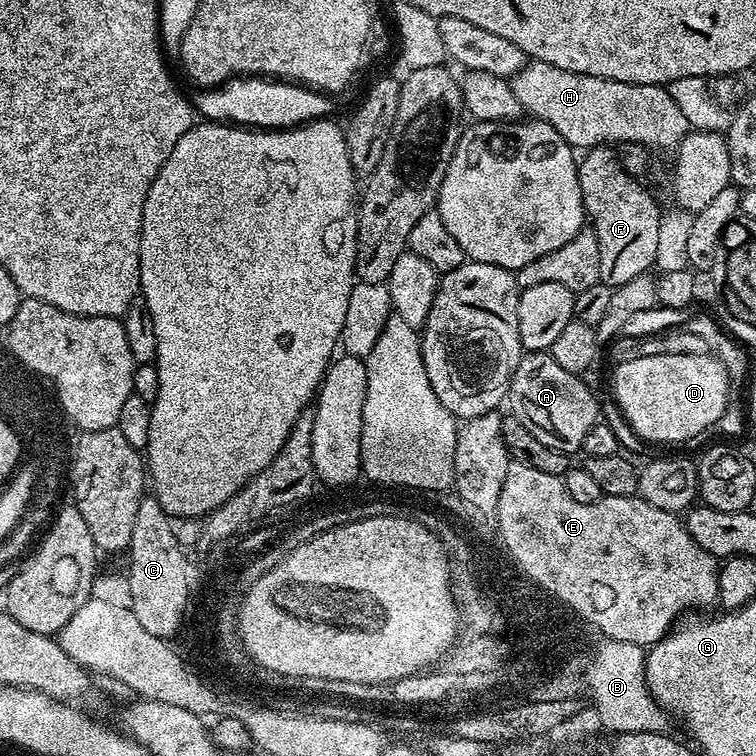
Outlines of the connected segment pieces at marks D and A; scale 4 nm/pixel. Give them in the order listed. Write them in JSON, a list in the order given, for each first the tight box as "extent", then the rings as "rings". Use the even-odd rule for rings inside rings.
[{"extent":[612,354,728,444],"rings":[[[650,354],[650,358],[634,358],[615,365],[614,371],[616,373],[612,376],[612,388],[616,391],[616,400],[620,403],[629,426],[644,440],[657,440],[660,444],[680,444],[683,440],[692,440],[703,432],[707,433],[728,408],[728,371],[724,369],[719,358],[711,354]]]},{"extent":[507,352,600,453],"rings":[[[530,352],[521,355],[508,387],[507,407],[512,407],[509,408],[511,415],[516,416],[518,422],[522,422],[522,426],[526,426],[526,430],[530,430],[534,438],[538,438],[538,442],[543,442],[545,446],[550,446],[559,452],[579,453],[586,436],[598,422],[599,416],[596,415],[600,412],[599,406],[596,405],[595,394],[580,380],[583,379],[577,373],[562,370],[562,366],[558,366],[558,362],[554,362],[554,358],[548,352]]]}]

